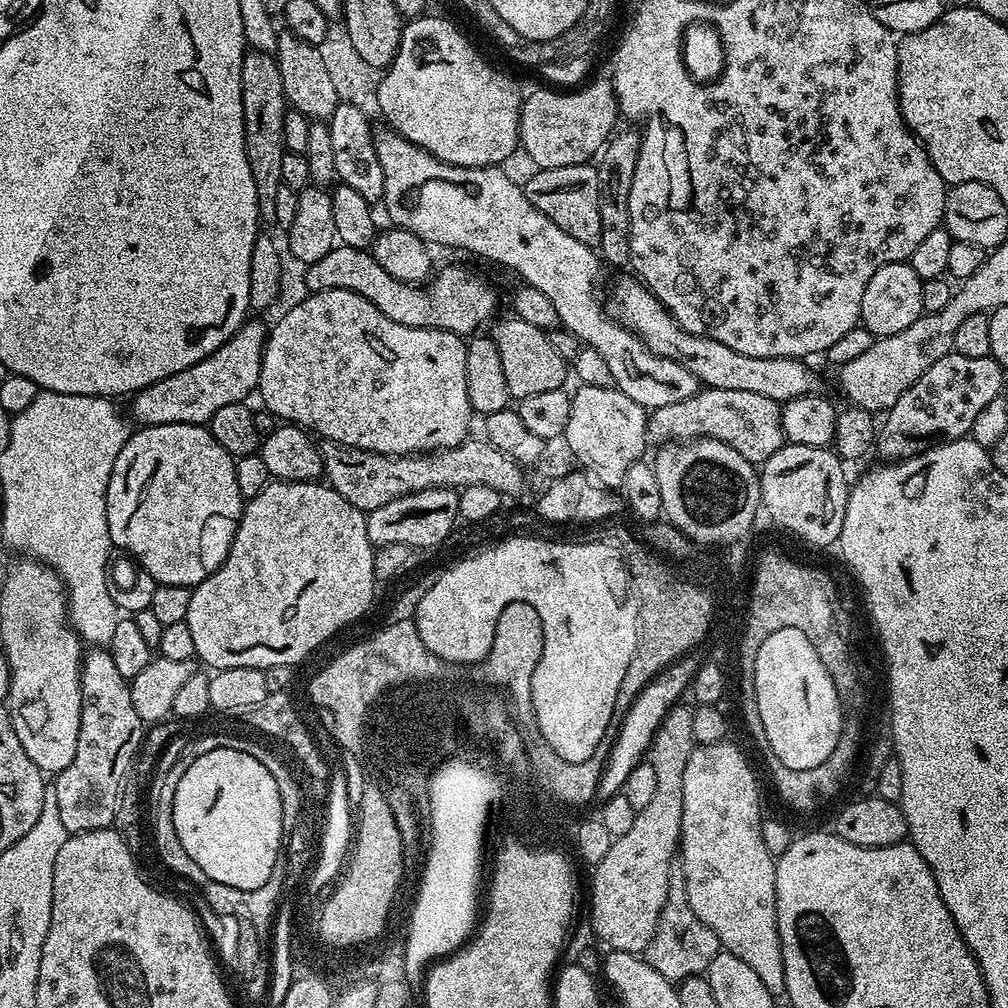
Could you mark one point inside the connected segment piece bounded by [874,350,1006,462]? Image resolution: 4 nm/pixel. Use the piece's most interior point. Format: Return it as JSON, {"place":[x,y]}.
{"place":[941,406]}

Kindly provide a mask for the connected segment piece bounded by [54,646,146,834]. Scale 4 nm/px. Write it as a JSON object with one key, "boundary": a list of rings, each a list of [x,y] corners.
{"boundary":[[[96,646],[83,653],[80,689],[82,704],[78,750],[74,750],[74,762],[54,776],[58,814],[62,818],[62,826],[66,826],[70,834],[115,825],[122,778],[137,759],[140,743],[146,740],[146,722],[138,718],[138,710],[134,710],[129,681],[118,674],[114,658],[110,658],[103,647]]]}

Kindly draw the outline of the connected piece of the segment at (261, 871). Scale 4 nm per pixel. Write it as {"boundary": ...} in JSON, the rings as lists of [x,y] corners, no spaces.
{"boundary":[[[220,750],[193,762],[177,789],[176,829],[192,852],[194,862],[207,869],[210,880],[226,888],[258,890],[270,878],[275,859],[282,855],[282,802],[266,766],[240,750]]]}

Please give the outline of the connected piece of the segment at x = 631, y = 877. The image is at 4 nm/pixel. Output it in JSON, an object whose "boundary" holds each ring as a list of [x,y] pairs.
{"boundary":[[[672,707],[662,718],[657,732],[653,736],[650,749],[650,763],[654,766],[654,774],[658,774],[658,790],[654,790],[654,798],[634,818],[634,826],[626,830],[626,834],[615,837],[610,851],[602,862],[591,869],[592,872],[592,914],[590,921],[595,932],[595,939],[613,952],[643,953],[654,938],[656,927],[660,921],[662,910],[668,901],[668,887],[674,861],[678,856],[680,831],[682,830],[682,786],[683,775],[686,774],[686,762],[690,762],[690,754],[694,747],[694,711],[691,707]]]}

